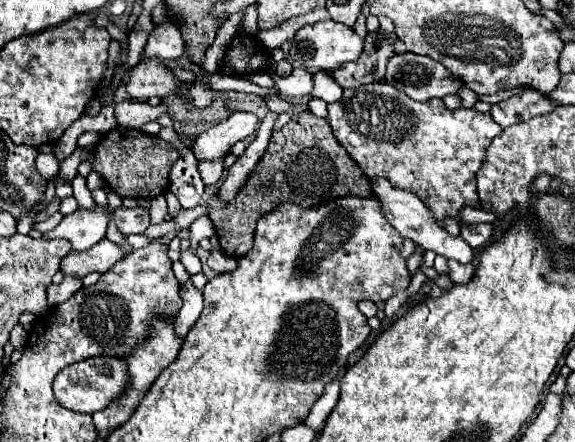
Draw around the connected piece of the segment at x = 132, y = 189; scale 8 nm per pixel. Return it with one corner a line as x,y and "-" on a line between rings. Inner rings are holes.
121,127
109,131
87,157
93,171
97,171
117,195
131,199
151,199
165,193
169,187
169,171
177,159
179,153
161,137

